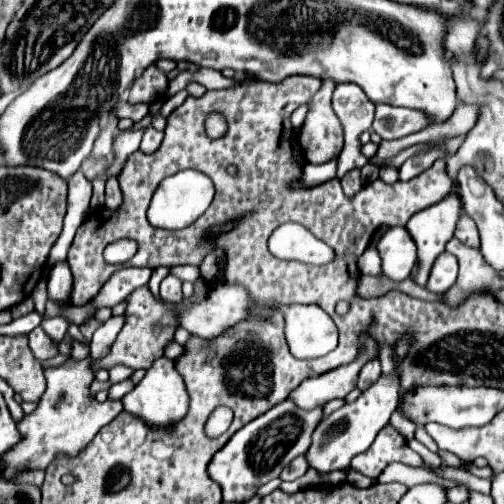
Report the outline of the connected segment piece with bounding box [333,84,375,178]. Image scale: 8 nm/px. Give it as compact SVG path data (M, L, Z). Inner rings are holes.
M337 84L333 92L333 110L345 128L345 146L339 154L337 168L337 178L343 178L345 172L367 164L367 158L359 152L359 134L371 128L375 104L357 84Z

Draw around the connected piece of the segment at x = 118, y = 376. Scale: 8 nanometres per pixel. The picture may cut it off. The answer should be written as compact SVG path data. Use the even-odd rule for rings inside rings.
M115 366L109 370L109 376L111 376L111 382L121 382L121 380L127 380L129 376L133 374L133 368L127 368L127 366Z

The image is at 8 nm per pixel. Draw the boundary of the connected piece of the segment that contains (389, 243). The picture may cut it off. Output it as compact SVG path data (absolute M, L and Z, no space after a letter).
M391 226L377 242L373 242L373 246L379 250L383 260L381 274L391 278L393 282L409 278L409 272L417 258L417 246L413 244L413 240L409 240L405 226Z

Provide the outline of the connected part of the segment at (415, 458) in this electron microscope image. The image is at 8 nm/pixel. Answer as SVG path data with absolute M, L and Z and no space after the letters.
M385 426L379 434L377 440L369 446L367 452L361 452L361 456L351 460L351 468L377 480L377 476L383 472L385 466L389 466L391 462L401 462L407 466L421 466L423 460L419 454L415 454L405 438L393 428L393 426Z

